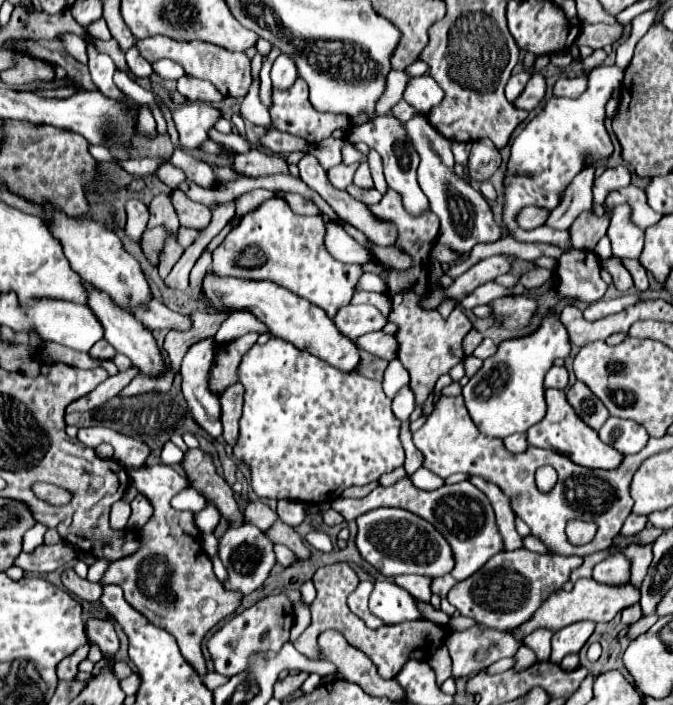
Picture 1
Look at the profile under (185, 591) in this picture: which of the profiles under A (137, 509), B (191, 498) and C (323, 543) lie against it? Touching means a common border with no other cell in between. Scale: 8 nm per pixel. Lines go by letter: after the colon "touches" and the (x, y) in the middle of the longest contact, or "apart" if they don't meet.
A: touches (152, 510)
B: touches (177, 508)
C: apart

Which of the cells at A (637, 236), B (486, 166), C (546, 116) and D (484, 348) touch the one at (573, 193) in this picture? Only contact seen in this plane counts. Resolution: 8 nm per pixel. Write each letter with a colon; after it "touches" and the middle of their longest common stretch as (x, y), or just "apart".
A: apart
B: apart
C: touches (574, 178)
D: apart

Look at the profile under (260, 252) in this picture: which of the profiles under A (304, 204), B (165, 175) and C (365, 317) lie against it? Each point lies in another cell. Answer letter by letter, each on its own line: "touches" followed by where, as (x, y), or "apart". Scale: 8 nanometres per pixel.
A: touches (298, 213)
B: apart
C: touches (339, 308)

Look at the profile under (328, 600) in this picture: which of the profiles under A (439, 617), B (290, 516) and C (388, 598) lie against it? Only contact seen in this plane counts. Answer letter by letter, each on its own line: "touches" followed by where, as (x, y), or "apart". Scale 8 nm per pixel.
A: touches (434, 622)
B: apart
C: touches (403, 622)

